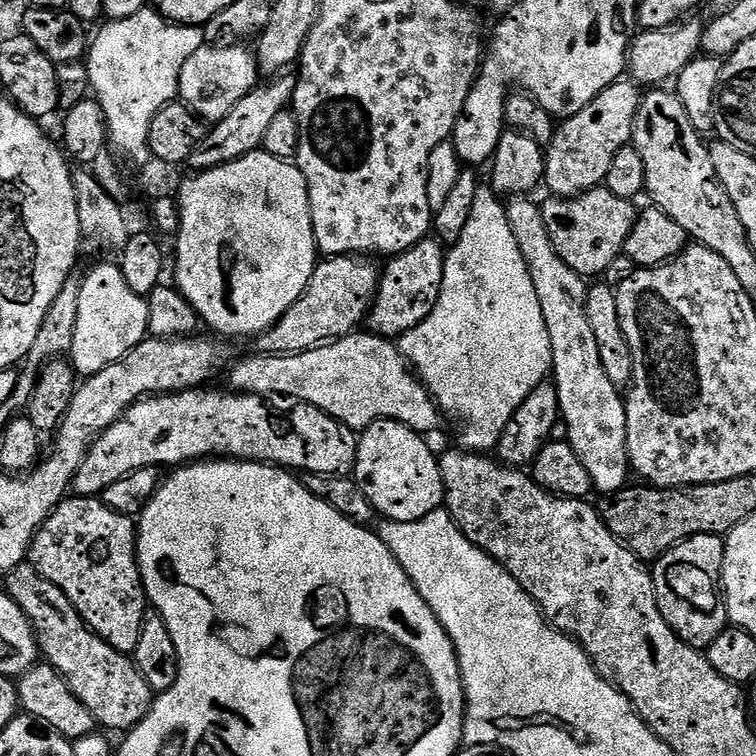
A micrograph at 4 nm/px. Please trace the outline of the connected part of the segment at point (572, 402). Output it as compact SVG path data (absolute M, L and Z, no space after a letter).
M516 194L507 201L504 213L510 222L510 230L514 230L518 250L522 250L522 258L528 264L534 290L538 290L538 306L542 306L542 318L552 347L551 375L560 399L560 415L569 430L568 445L574 454L578 454L582 466L586 466L597 493L621 492L630 484L625 397L621 389L606 378L602 358L598 358L598 341L594 339L594 330L590 330L590 318L586 318L589 285L585 277L570 270L570 266L558 258L558 250L554 250L554 242L550 242L546 218L542 218L539 203L535 204L527 195Z

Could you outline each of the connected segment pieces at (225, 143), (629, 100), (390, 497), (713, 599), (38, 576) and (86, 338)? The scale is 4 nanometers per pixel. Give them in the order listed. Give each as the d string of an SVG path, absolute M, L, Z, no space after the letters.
M281 74L252 88L246 98L242 98L242 102L238 102L238 106L234 106L234 110L226 114L226 118L215 121L207 129L204 141L194 150L191 167L194 166L193 169L196 170L217 168L220 164L228 164L257 151L264 143L266 129L270 127L273 118L291 105L295 89L296 77L292 74Z
M621 78L602 90L590 106L567 117L557 127L554 138L546 145L544 158L543 183L548 184L553 197L580 196L604 184L606 174L610 174L614 154L632 144L632 131L641 99L641 85L631 78Z
M375 420L359 433L354 478L383 519L418 524L427 521L431 512L441 511L444 483L440 462L424 440L421 433L397 420Z
M691 536L688 540L681 540L668 551L667 554L660 557L651 565L650 571L652 573L652 581L654 582L654 590L656 591L656 601L658 602L658 610L662 610L662 618L666 618L668 625L674 630L676 637L682 642L686 642L690 647L697 650L706 650L714 642L714 638L718 638L718 634L722 634L725 628L729 627L729 619L727 606L724 600L724 593L721 587L721 580L723 578L723 552L725 541L718 536Z
M31 563L19 564L6 577L6 584L8 595L18 602L32 623L43 659L63 676L72 693L82 702L82 706L86 706L86 710L90 710L101 729L113 728L124 734L146 718L152 708L154 693L146 678L142 678L136 669L135 659L131 655L114 650L101 636L97 636L85 624L70 598L66 598L66 594L62 594L62 590Z
M119 263L100 264L83 277L78 298L78 326L70 363L77 370L104 368L122 359L148 336L148 302L126 284Z

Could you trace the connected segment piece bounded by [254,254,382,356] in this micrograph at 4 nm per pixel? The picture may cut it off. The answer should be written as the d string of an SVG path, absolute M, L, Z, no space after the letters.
M355 254L321 259L302 298L278 318L269 332L255 337L254 344L260 347L257 349L264 354L286 356L290 352L304 352L325 342L339 340L341 336L353 335L372 311L372 301L380 284L381 269L372 264L375 263L371 259Z

